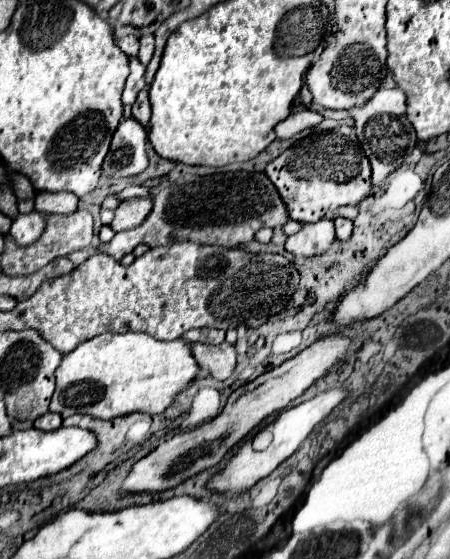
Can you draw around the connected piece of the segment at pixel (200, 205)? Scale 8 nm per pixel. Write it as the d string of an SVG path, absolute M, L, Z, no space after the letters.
M229 172L215 176L193 176L187 174L153 196L153 212L147 220L133 230L123 230L109 242L99 244L99 252L121 260L125 254L133 252L139 242L151 248L167 246L173 242L199 242L199 244L219 244L225 248L251 242L253 234L267 226L283 226L287 222L287 208L273 186L273 182L263 172Z

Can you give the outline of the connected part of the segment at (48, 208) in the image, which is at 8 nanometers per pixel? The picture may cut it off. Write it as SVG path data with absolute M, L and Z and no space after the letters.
M39 192L35 196L35 210L43 214L71 214L75 210L73 206L77 206L77 198L67 192L59 192L59 194Z

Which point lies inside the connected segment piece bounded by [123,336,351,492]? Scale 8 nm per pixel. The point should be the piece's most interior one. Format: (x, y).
(180, 457)

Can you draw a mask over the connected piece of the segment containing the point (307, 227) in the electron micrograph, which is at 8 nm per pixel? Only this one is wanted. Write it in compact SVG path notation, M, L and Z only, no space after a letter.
M329 218L317 220L313 224L303 224L303 228L289 236L285 250L293 256L313 256L325 252L335 240L335 226Z

